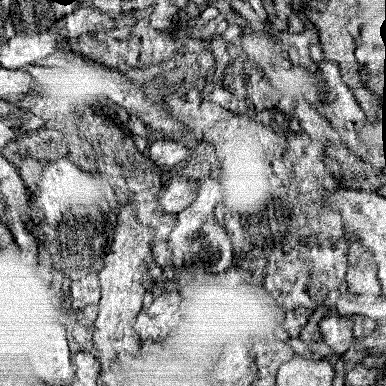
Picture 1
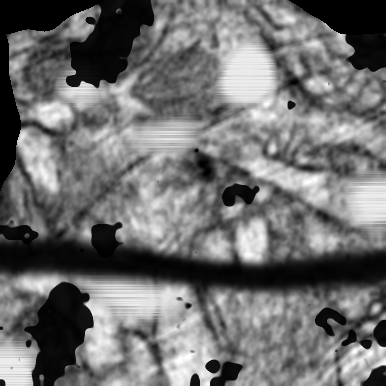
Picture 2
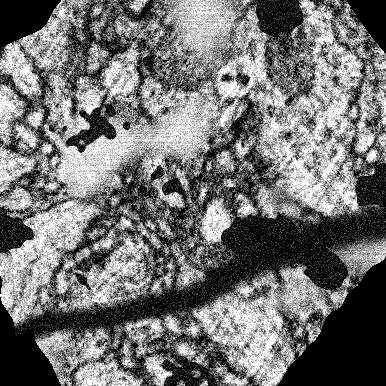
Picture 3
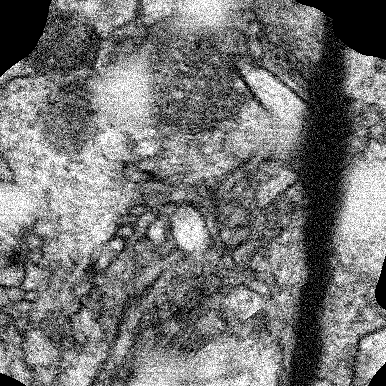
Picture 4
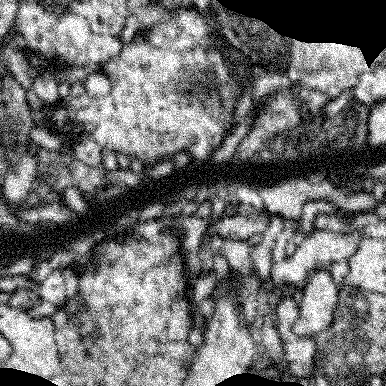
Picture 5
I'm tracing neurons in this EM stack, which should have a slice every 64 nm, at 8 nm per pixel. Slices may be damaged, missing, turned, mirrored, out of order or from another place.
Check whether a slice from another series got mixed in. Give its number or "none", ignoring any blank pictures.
none

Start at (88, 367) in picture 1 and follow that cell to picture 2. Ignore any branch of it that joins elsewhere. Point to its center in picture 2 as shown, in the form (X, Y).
(133, 378)

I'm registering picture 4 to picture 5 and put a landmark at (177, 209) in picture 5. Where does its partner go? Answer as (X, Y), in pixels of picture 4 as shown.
(277, 248)

